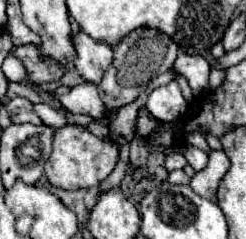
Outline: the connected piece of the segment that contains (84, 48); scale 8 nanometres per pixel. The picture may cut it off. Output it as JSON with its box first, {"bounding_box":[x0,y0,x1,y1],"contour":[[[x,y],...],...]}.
{"bounding_box":[73,33,113,85],"contour":[[[85,33],[73,37],[73,43],[77,49],[75,69],[87,83],[97,85],[103,79],[103,73],[107,71],[109,63],[113,61],[113,49],[105,43],[97,43]]]}

